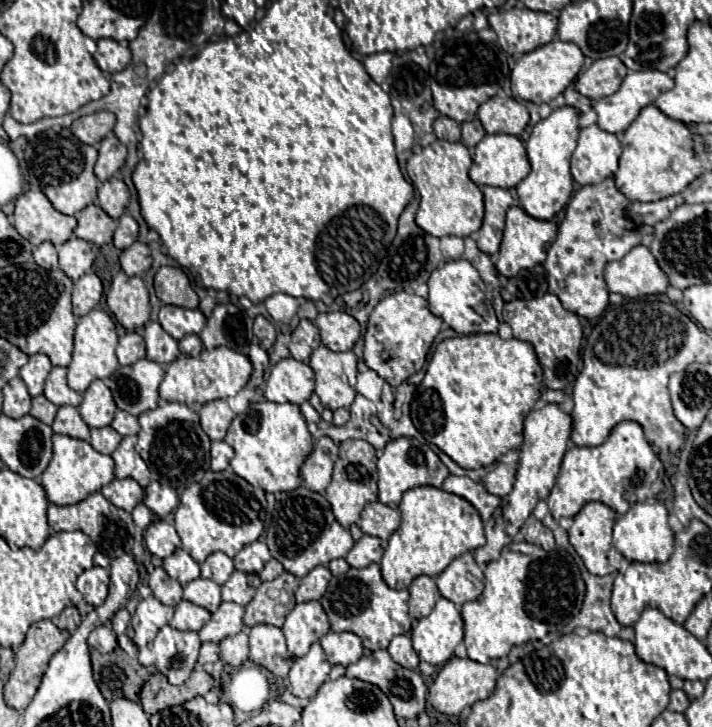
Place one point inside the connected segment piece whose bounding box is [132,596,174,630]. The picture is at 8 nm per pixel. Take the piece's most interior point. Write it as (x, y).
(150, 608)

